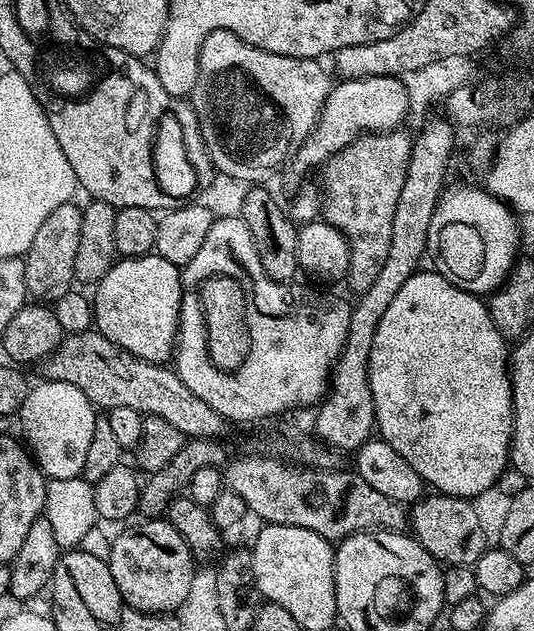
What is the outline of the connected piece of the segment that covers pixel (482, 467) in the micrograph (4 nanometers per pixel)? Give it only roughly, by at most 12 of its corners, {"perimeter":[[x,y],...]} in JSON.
{"perimeter":[[412,274],[374,332],[379,437],[471,500],[510,466],[483,297]]}

